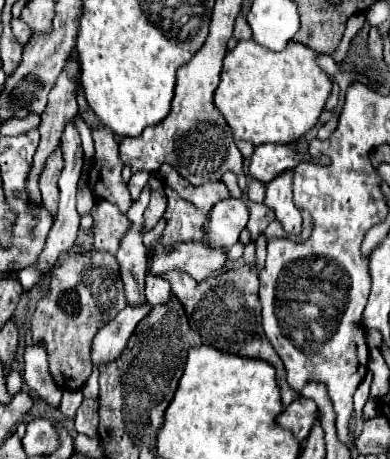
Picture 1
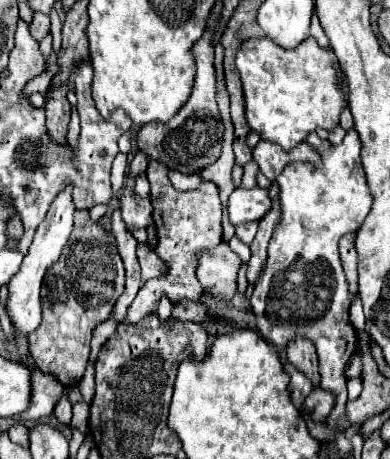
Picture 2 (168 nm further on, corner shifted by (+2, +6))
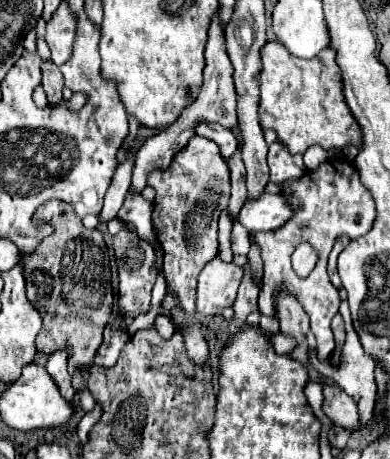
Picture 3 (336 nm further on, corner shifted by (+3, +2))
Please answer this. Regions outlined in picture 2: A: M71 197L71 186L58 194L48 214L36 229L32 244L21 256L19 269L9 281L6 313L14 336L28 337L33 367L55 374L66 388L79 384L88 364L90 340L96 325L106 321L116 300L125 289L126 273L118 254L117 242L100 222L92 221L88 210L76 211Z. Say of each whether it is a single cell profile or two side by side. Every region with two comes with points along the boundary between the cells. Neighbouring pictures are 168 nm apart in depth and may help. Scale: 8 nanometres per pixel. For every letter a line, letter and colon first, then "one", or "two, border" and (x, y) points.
A: two, border (75, 210), (69, 236), (59, 256), (47, 268), (41, 280), (41, 323), (27, 336)

